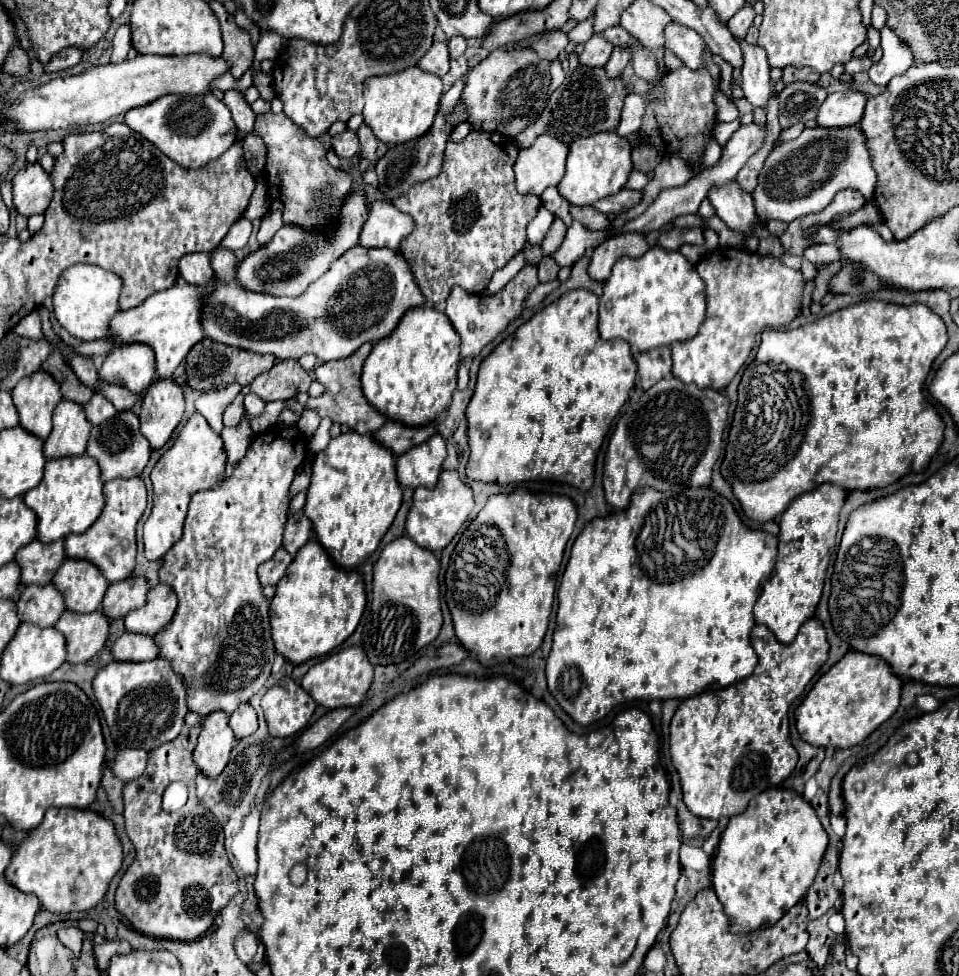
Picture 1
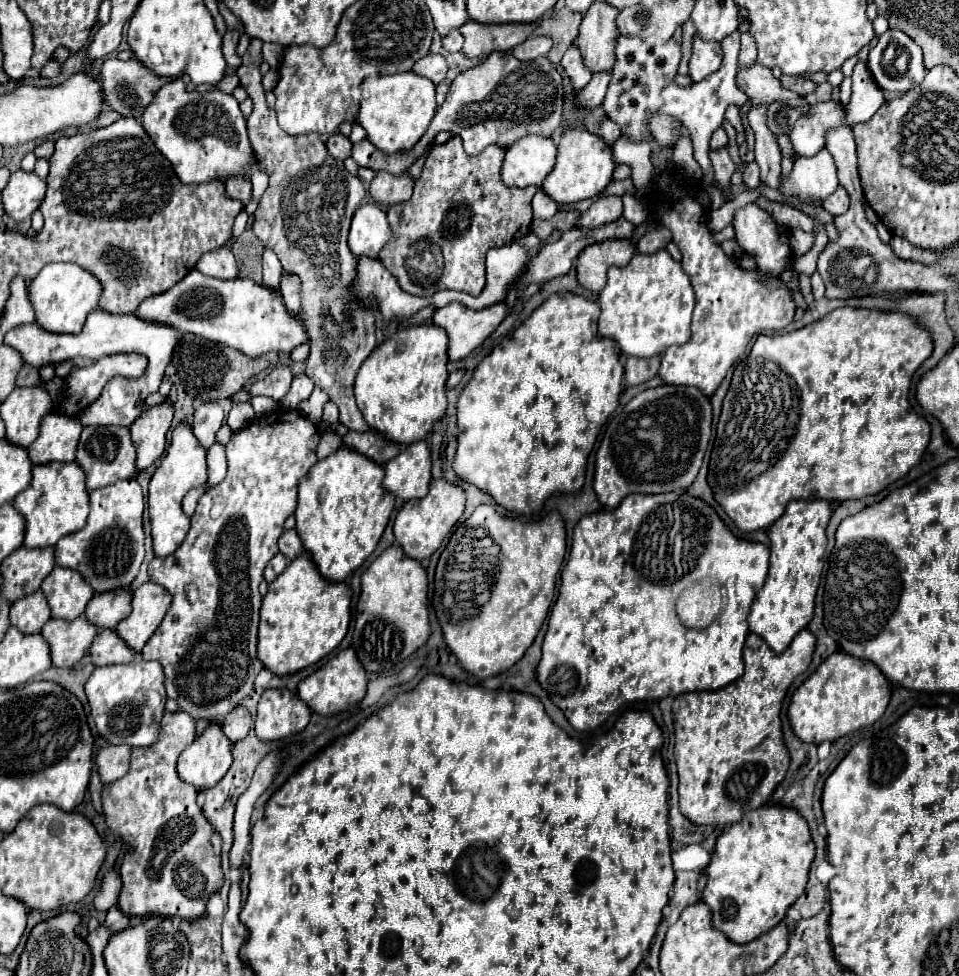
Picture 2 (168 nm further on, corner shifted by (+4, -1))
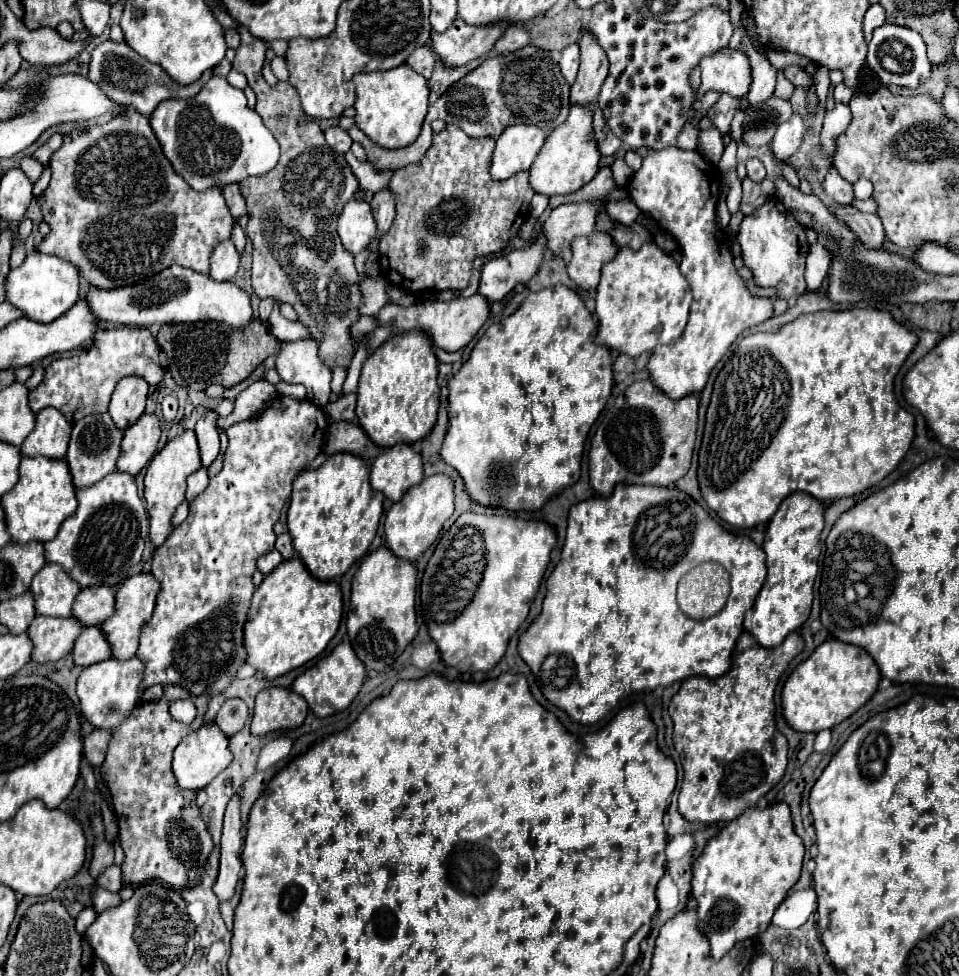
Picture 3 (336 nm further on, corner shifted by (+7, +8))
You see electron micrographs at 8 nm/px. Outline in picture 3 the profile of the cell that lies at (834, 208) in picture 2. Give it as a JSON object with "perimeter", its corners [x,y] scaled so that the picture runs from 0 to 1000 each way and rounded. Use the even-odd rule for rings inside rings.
{"perimeter":[[[868,172],[868,174],[861,178],[861,182],[859,182],[859,195],[861,195],[861,199],[863,199],[865,203],[870,203],[876,210],[886,209],[892,203],[889,189],[882,186],[882,184],[872,176],[872,172]]]}

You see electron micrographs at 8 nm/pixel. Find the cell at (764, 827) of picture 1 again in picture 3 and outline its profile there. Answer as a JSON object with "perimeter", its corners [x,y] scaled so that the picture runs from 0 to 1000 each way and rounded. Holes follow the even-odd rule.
{"perimeter":[[[807,824],[803,828],[780,828],[767,840],[759,842],[747,857],[736,863],[732,875],[722,883],[722,920],[726,922],[728,953],[740,965],[740,977],[751,984],[757,980],[767,965],[778,961],[788,961],[795,957],[809,934],[809,930],[820,920],[822,912],[832,904],[838,879],[838,865],[828,852],[822,824]]]}

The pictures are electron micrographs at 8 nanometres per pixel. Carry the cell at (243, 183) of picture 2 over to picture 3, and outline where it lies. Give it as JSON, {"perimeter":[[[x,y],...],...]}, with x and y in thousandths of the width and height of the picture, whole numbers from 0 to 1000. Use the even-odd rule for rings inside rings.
{"perimeter":[[[238,189],[231,193],[231,201],[236,203],[236,209],[240,213],[240,219],[244,225],[250,225],[257,219],[257,207],[250,199],[250,191],[248,189]]]}

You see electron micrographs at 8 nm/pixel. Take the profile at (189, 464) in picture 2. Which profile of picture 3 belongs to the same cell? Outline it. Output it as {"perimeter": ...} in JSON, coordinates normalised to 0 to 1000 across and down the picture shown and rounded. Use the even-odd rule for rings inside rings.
{"perimeter":[[[200,441],[190,443],[188,447],[179,449],[156,473],[154,482],[152,482],[152,490],[150,490],[150,510],[152,510],[152,520],[156,527],[156,553],[161,559],[169,559],[173,549],[177,549],[179,539],[177,539],[177,531],[181,527],[181,523],[192,514],[192,506],[194,506],[194,490],[204,484],[209,480],[209,463],[206,463],[206,455],[204,455],[204,445]]]}

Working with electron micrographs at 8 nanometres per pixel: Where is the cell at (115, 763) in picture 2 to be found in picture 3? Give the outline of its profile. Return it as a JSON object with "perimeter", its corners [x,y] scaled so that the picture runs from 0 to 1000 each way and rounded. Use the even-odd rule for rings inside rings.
{"perimeter":[[[96,748],[94,752],[88,754],[88,777],[98,787],[106,785],[113,768],[113,758],[115,758],[115,750],[108,748]]]}

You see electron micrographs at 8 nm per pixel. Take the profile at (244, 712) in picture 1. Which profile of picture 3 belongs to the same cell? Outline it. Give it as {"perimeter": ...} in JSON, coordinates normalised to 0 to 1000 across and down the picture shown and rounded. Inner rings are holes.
{"perimeter":[[[250,715],[236,717],[229,730],[225,732],[225,742],[236,754],[244,754],[246,750],[250,750],[257,738],[259,738],[259,723]]]}

